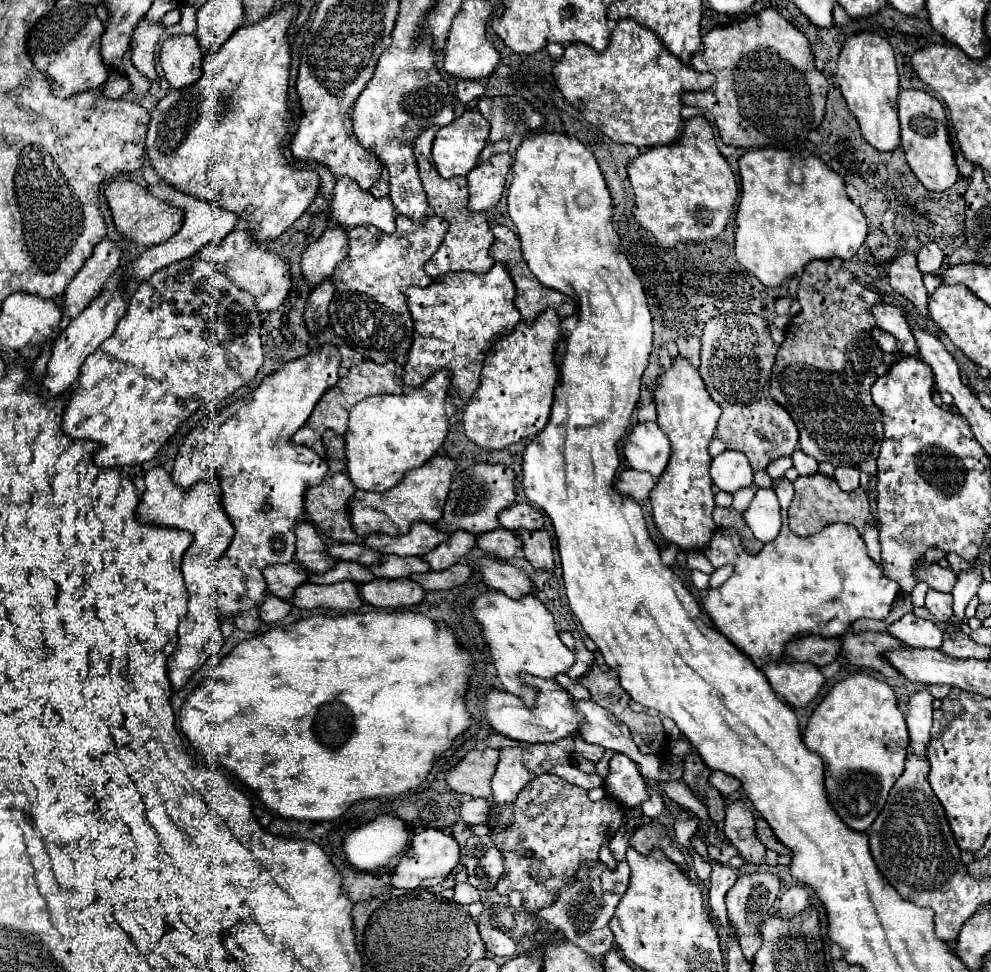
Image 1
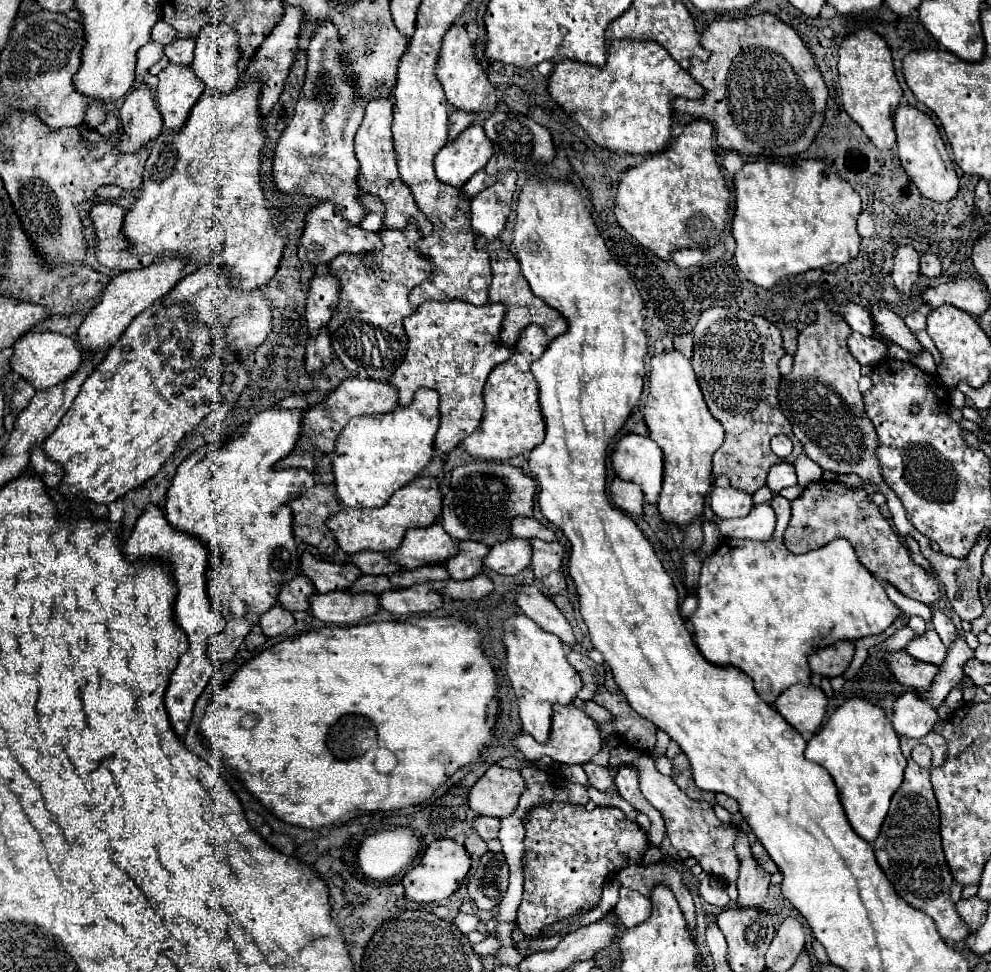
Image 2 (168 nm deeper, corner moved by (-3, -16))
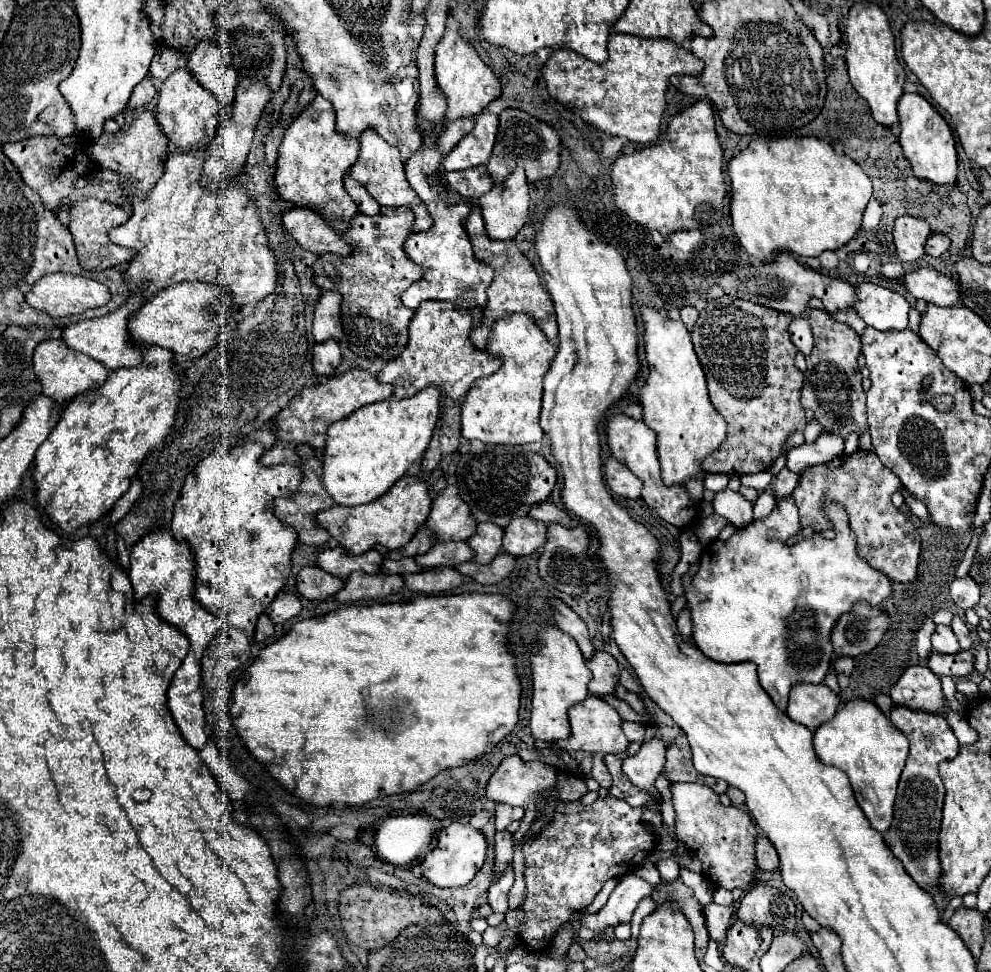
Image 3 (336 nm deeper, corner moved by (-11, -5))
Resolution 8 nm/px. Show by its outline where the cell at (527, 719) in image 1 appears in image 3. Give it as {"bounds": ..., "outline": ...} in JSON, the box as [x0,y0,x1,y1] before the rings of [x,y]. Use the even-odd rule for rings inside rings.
{"bounds":[553,695,629,755],"outline":[[[589,695],[585,701],[573,705],[569,709],[569,723],[571,723],[571,735],[565,741],[557,741],[553,743],[555,749],[563,749],[563,751],[587,751],[587,753],[599,753],[599,755],[607,755],[607,753],[621,753],[627,749],[629,741],[621,731],[621,717],[619,713],[607,705],[601,697]]]}

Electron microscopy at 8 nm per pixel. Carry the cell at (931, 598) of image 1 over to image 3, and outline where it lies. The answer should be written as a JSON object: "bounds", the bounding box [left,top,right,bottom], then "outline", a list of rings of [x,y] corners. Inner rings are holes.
{"bounds":[951,615,973,649],"outline":[[[955,615],[955,617],[953,617],[953,621],[951,621],[951,629],[953,629],[955,637],[957,637],[957,639],[959,639],[959,643],[961,643],[961,649],[969,649],[969,647],[973,645],[971,631],[969,631],[967,623],[965,623],[959,615]]]}

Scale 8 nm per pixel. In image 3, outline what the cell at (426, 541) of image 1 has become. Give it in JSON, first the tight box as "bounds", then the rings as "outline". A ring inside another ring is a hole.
{"bounds":[427,487,477,541],"outline":[[[445,487],[427,517],[427,529],[437,535],[437,541],[467,541],[475,533],[475,525],[477,521],[459,499],[457,487]]]}

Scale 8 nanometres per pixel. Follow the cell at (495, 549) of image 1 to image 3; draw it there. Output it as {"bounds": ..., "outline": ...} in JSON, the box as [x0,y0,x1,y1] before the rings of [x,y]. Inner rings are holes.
{"bounds":[503,517,547,557],"outline":[[[515,517],[511,525],[505,529],[503,537],[503,551],[513,557],[531,555],[545,543],[547,525],[531,519],[531,517]]]}

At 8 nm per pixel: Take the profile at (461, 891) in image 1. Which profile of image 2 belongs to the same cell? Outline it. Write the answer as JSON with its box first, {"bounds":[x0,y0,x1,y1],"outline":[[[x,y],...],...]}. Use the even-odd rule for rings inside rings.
{"bounds":[455,912,479,934],"outline":[[[459,912],[457,918],[455,918],[455,926],[463,932],[463,934],[469,934],[477,928],[477,922],[479,922],[479,916],[477,914],[463,914]]]}

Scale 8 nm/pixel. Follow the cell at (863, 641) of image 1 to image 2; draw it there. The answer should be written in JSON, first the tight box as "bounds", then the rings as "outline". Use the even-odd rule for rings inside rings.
{"bounds":[887,650,939,690],"outline":[[[905,650],[889,652],[887,662],[889,662],[889,668],[893,670],[897,682],[907,688],[915,688],[915,690],[927,690],[935,678],[935,674],[939,672],[939,668],[935,664],[915,660]]]}

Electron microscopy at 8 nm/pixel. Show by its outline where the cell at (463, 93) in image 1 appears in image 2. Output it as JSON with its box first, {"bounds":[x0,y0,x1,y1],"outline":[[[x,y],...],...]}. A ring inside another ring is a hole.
{"bounds":[447,110,471,140],"outline":[[[453,110],[453,112],[449,114],[447,126],[449,126],[449,140],[455,140],[467,126],[471,126],[471,114]]]}

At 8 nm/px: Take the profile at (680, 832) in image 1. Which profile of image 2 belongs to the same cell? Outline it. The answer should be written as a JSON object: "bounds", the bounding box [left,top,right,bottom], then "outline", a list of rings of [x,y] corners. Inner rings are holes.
{"bounds":[699,876,729,906],"outline":[[[709,876],[699,884],[699,894],[703,896],[703,900],[711,906],[727,906],[729,904],[729,896],[727,896],[727,882]]]}

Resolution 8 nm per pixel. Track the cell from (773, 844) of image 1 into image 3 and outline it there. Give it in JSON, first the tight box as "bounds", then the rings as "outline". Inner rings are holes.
{"bounds":[757,835,779,871],"outline":[[[763,835],[757,837],[757,867],[761,871],[775,871],[779,867],[779,855],[773,843]]]}

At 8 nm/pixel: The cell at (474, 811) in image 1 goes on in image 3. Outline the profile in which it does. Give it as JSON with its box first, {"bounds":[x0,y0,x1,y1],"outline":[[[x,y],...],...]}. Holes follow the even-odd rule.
{"bounds":[495,805,523,831],"outline":[[[497,805],[495,809],[495,829],[497,831],[503,831],[509,823],[513,821],[519,821],[523,817],[523,809],[521,807],[511,807],[511,805]]]}

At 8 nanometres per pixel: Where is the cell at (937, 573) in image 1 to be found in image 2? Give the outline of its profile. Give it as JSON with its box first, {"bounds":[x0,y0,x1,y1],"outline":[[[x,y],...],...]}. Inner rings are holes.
{"bounds":[785,480,939,604],"outline":[[[839,480],[811,482],[799,498],[791,502],[791,520],[785,530],[785,546],[793,554],[805,554],[811,548],[821,548],[835,538],[847,538],[855,548],[859,562],[879,580],[889,582],[907,598],[923,604],[939,600],[939,588],[935,580],[911,560],[903,540],[893,532],[889,522],[879,512],[879,506],[869,500],[863,488],[847,488]]]}

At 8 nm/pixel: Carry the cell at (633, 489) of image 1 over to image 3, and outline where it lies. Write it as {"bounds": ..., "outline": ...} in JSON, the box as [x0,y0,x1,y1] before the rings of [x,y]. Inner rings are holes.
{"bounds":[605,457,641,499],"outline":[[[609,457],[605,463],[605,481],[609,485],[609,489],[621,497],[627,499],[639,499],[641,497],[641,479],[637,475],[633,475],[625,465],[621,465],[617,459]]]}

